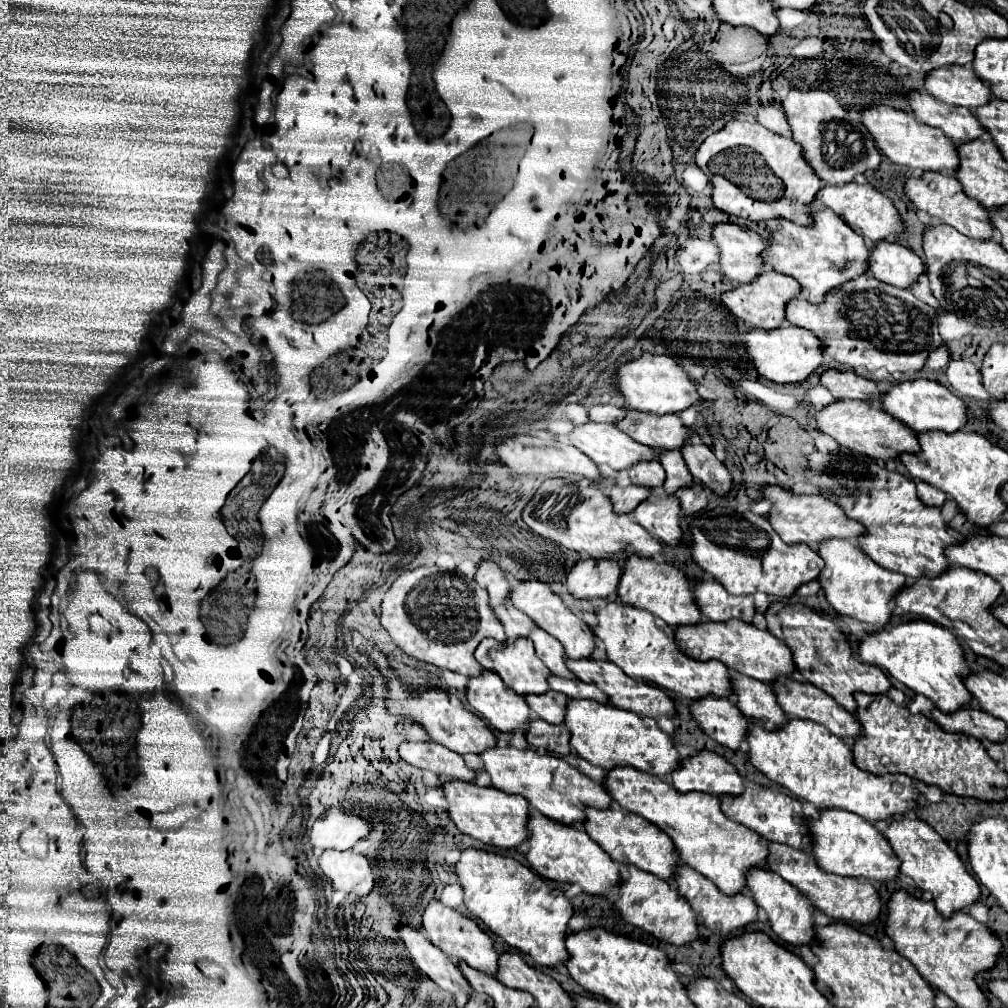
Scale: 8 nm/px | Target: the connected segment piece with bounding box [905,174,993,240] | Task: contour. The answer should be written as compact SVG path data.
M925 174L923 178L907 176L905 194L911 198L911 202L917 208L929 212L933 218L937 218L937 220L941 220L945 224L951 224L953 228L957 228L965 236L971 236L975 240L989 240L989 238L993 238L991 212L987 208L983 208L977 200L969 198L963 192L963 186L959 184L959 180L955 176L945 176L945 174Z

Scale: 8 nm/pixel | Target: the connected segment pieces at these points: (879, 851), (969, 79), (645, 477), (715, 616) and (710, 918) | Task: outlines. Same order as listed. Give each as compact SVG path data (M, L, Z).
M821 810L819 820L809 820L811 838L815 842L813 854L819 866L827 872L851 878L867 878L871 882L893 882L899 878L901 862L893 856L893 848L883 834L865 818L845 810Z
M945 66L925 78L925 90L941 102L975 110L993 100L991 88L971 66Z
M639 462L639 466L633 466L633 470L629 470L629 476L633 484L647 488L659 488L665 482L665 470L659 462Z
M703 580L701 584L697 584L695 598L701 612L711 622L727 622L731 618L739 618L747 624L753 622L753 614L755 614L753 596L731 596L715 580Z
M683 866L683 870L679 870L679 878L675 878L675 884L677 884L677 890L691 904L691 908L695 910L695 914L699 914L701 922L709 930L713 930L713 932L717 932L721 936L729 936L729 934L733 934L733 932L749 926L751 922L757 920L757 904L755 904L755 900L747 892L737 894L735 898L727 898L723 892L717 890L717 886L711 880L703 878L699 872L691 870L689 866Z

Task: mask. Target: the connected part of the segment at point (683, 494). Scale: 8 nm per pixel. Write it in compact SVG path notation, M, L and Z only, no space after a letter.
M697 482L689 488L683 488L675 494L681 502L681 510L687 514L687 516L695 516L697 512L705 510L707 506L707 494L703 490L703 486L699 486Z

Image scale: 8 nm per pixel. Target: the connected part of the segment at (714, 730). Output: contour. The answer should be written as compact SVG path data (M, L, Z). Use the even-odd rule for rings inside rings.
M703 698L699 702L693 702L691 716L713 740L727 746L729 750L739 750L747 740L751 722L729 700Z

